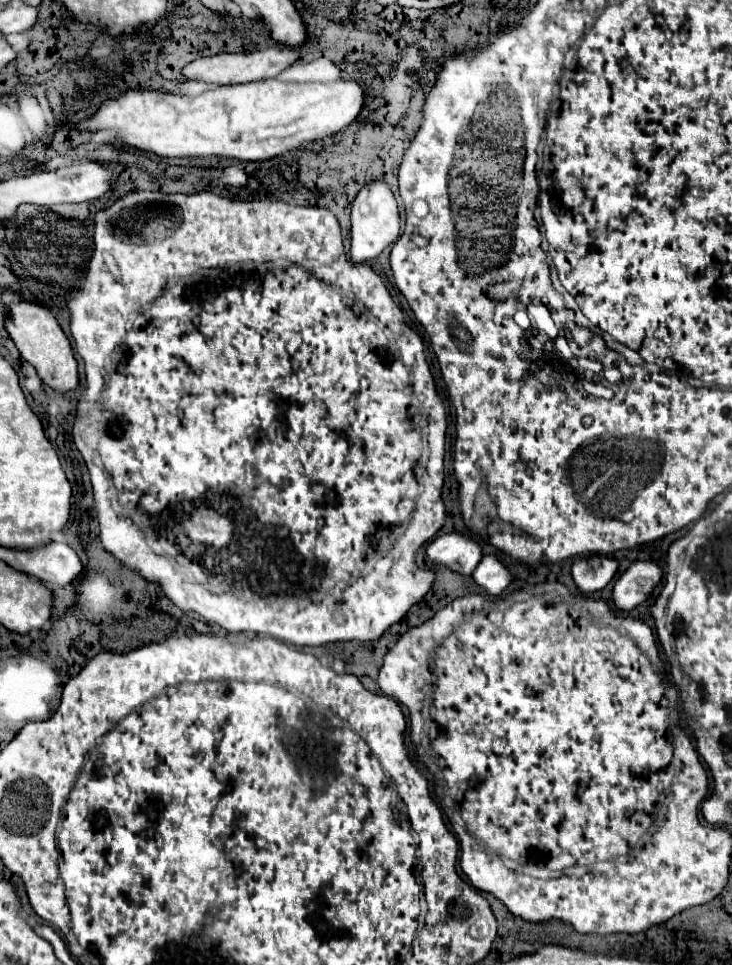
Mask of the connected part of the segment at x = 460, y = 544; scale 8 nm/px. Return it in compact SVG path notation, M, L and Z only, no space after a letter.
M445 533L427 545L427 557L457 573L471 575L483 557L479 543L461 533Z

